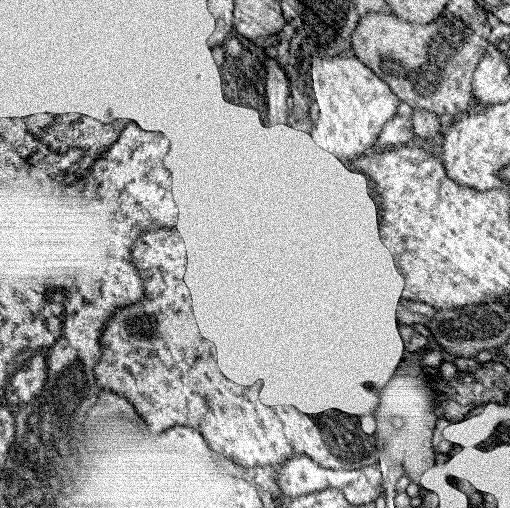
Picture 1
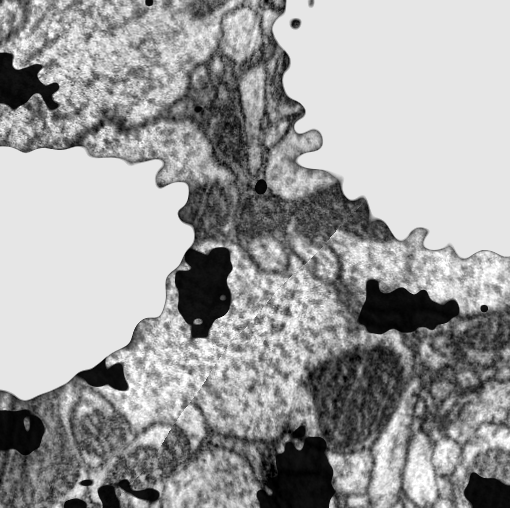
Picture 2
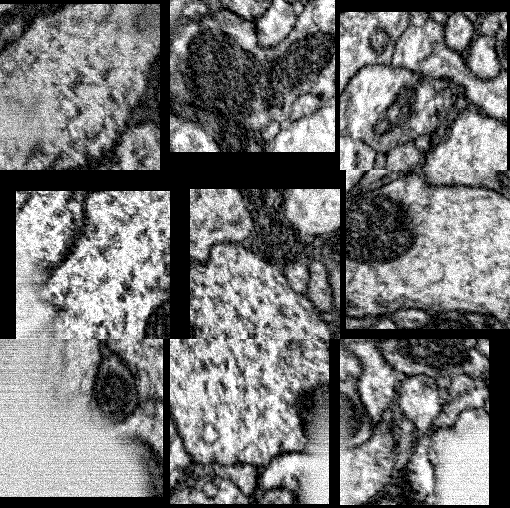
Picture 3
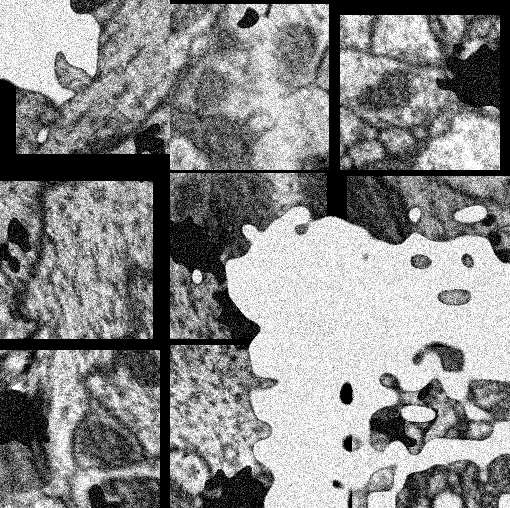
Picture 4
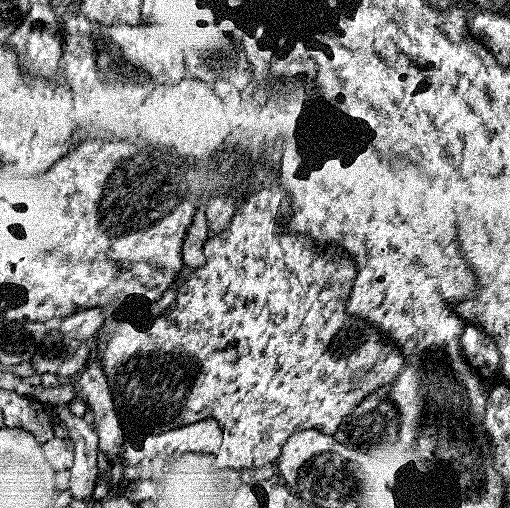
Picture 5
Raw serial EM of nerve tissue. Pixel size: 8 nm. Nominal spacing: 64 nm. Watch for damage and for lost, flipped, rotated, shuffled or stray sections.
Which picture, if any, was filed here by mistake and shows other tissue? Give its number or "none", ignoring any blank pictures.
none

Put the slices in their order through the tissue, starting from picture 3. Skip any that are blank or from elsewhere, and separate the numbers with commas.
3, 4, 5, 2, 1

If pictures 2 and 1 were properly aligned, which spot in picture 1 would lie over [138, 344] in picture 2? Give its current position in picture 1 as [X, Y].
[161, 340]

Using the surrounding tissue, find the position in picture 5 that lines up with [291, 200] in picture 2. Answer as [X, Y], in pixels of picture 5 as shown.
[197, 152]

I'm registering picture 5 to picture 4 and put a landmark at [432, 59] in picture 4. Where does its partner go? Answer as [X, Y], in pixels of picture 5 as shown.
[83, 27]

